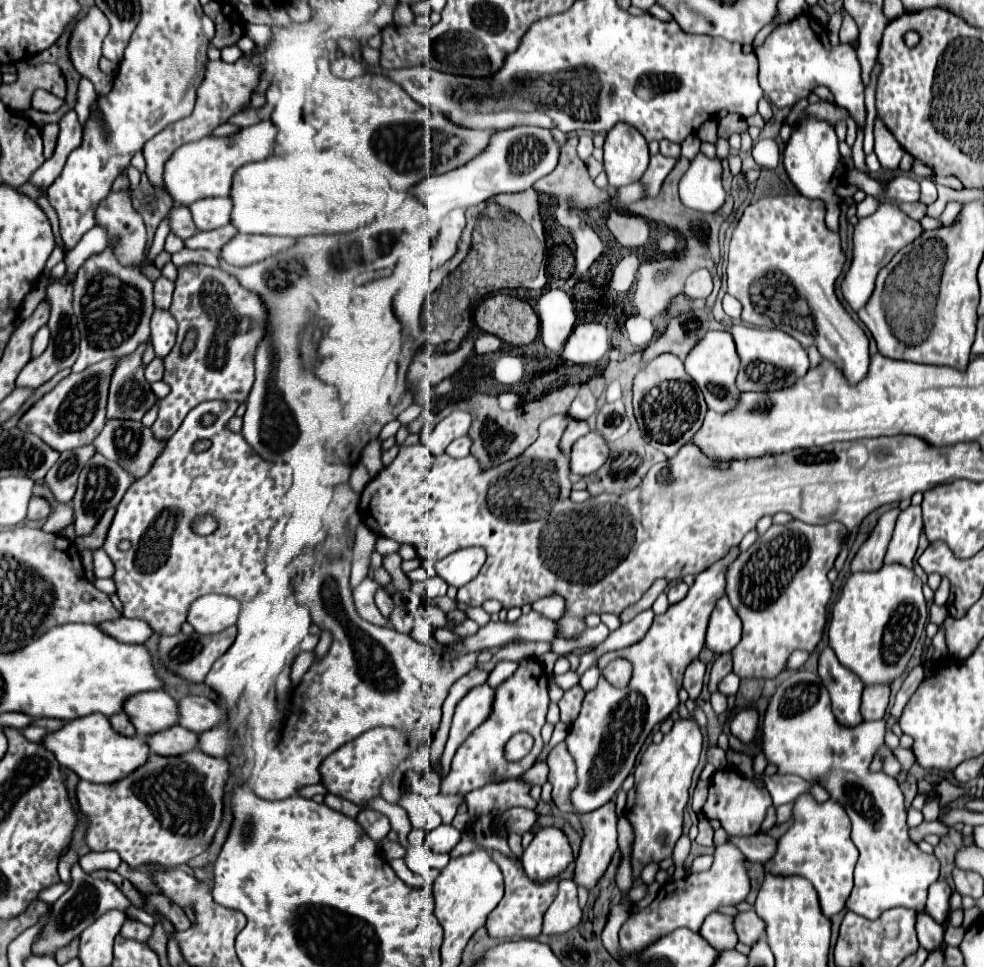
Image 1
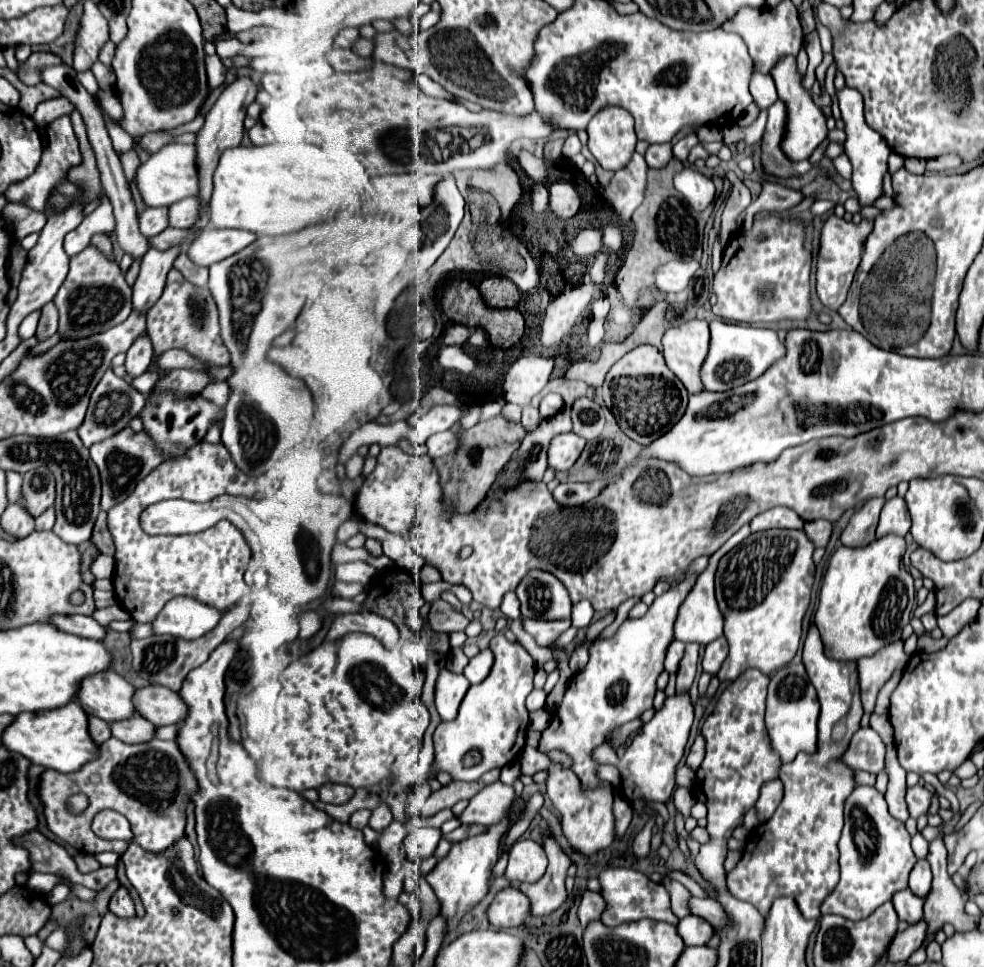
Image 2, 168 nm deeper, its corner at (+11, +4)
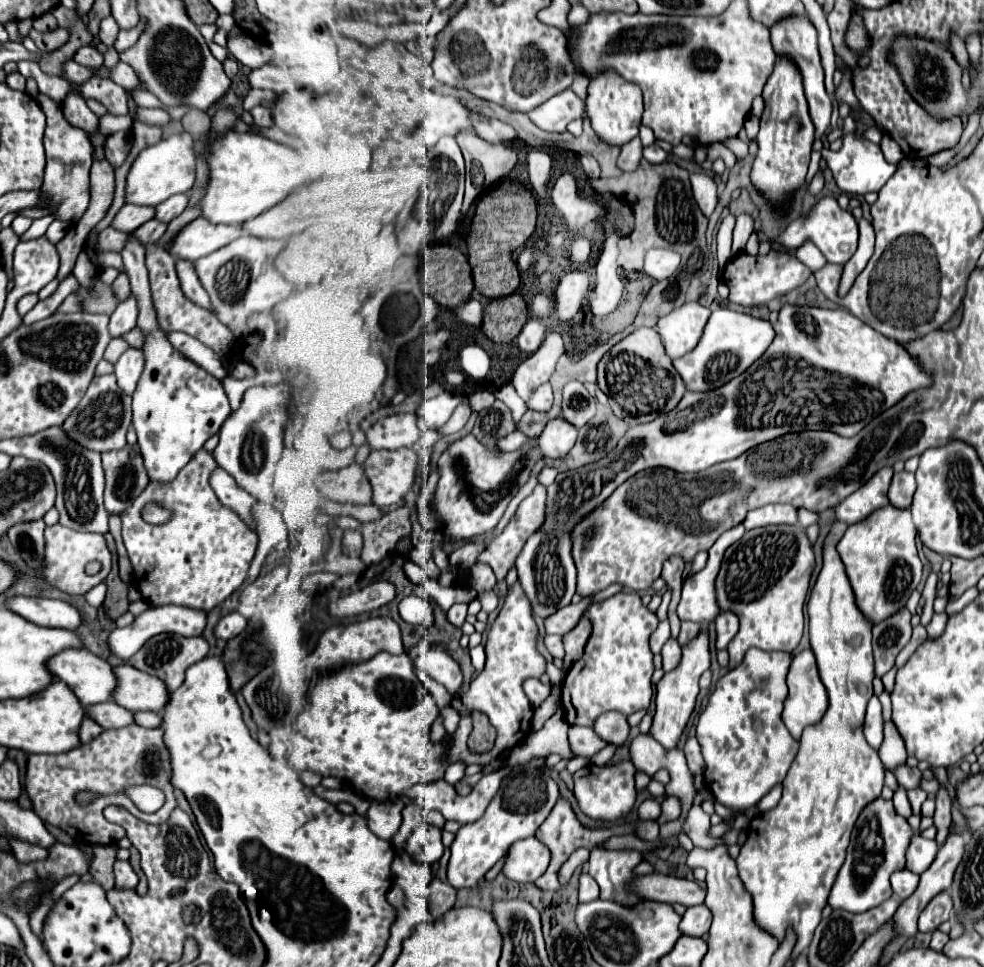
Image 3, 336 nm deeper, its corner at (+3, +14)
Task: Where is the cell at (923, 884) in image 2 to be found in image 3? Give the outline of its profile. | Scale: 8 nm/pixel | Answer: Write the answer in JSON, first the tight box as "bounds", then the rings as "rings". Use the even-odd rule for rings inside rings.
{"bounds":[905,833,937,873],"rings":[[[915,833],[911,837],[911,843],[907,847],[907,853],[905,853],[905,867],[913,873],[923,873],[931,863],[933,863],[933,857],[937,855],[937,841],[931,841],[931,839],[925,839],[921,837],[919,833]]]}

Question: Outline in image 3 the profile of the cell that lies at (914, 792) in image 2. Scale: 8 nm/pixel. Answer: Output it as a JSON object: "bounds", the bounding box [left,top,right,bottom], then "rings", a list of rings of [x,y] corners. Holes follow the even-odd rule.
{"bounds":[893,763,921,789],"rings":[[[901,763],[901,765],[897,765],[895,769],[893,769],[893,775],[895,775],[895,779],[905,787],[905,789],[915,789],[915,787],[919,787],[919,779],[921,779],[921,771],[917,769],[917,767],[907,767],[905,763]]]}

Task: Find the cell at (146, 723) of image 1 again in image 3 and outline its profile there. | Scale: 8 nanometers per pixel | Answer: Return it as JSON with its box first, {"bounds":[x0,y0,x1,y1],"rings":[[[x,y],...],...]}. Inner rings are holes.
{"bounds":[47,647,115,707],"rings":[[[83,647],[81,649],[65,649],[65,651],[61,651],[61,653],[57,653],[55,657],[49,659],[47,669],[55,679],[67,683],[67,687],[75,693],[75,697],[81,701],[83,707],[111,701],[111,695],[113,695],[113,689],[115,689],[113,667],[105,659],[93,655],[91,651],[87,651]]]}

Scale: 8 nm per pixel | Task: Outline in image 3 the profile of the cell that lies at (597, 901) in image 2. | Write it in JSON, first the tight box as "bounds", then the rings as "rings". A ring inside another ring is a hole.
{"bounds":[579,873,599,901],"rings":[[[581,873],[579,877],[579,901],[593,901],[599,897],[599,885],[589,877],[589,873]]]}

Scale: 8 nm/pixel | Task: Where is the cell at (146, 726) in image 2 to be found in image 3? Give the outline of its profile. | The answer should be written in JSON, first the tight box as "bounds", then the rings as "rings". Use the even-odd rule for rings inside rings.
{"bounds":[85,701,133,729],"rings":[[[105,701],[105,703],[85,707],[85,717],[93,719],[103,729],[119,729],[133,723],[133,713],[121,709],[115,701]]]}

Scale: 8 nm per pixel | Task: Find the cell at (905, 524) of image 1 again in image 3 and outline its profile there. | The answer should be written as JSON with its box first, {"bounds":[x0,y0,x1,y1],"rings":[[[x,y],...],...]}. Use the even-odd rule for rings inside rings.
{"bounds":[889,469,915,509],"rings":[[[905,469],[901,473],[895,473],[889,487],[889,501],[895,507],[907,509],[911,505],[913,493],[915,493],[915,475]]]}

